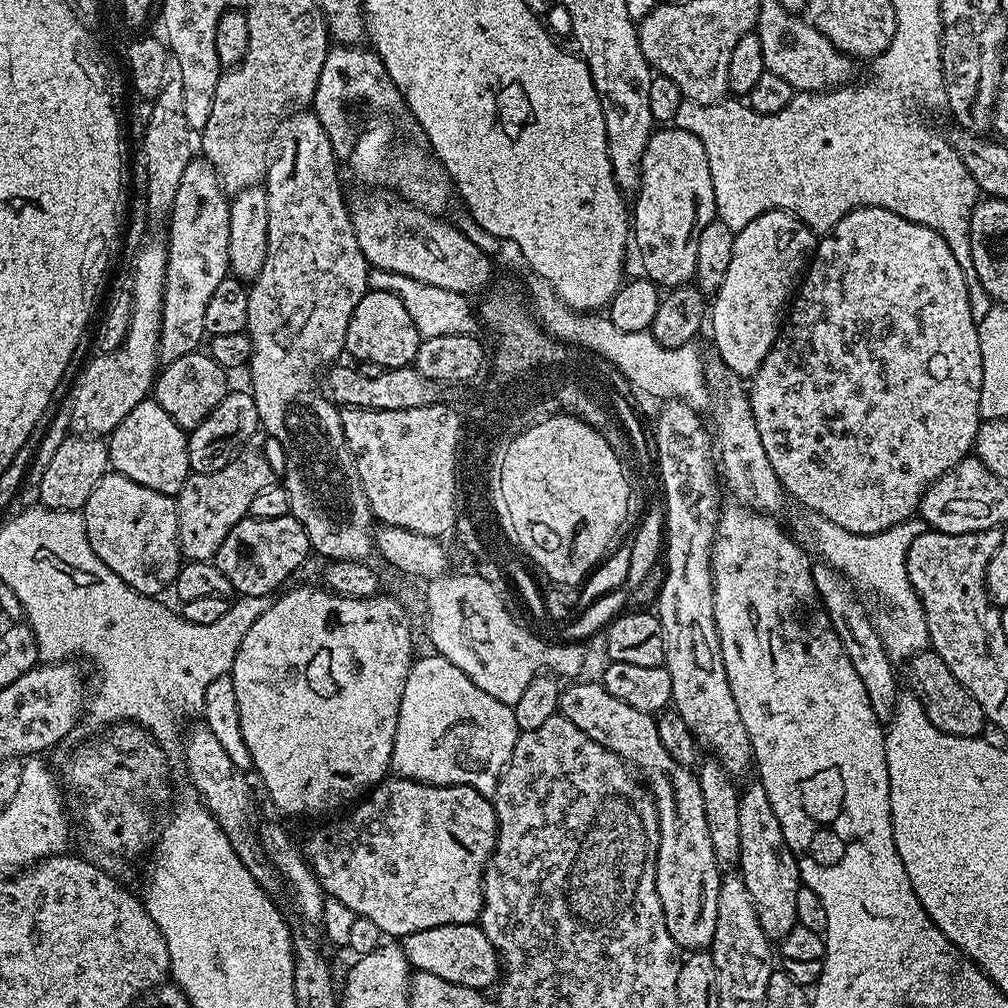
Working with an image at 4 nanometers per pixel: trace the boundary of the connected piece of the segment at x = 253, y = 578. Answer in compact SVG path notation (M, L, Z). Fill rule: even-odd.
M289 514L282 518L258 518L247 515L222 539L214 562L218 570L222 570L222 574L230 578L233 593L271 597L289 583L287 580L307 562L308 556L310 557L308 535L293 516Z

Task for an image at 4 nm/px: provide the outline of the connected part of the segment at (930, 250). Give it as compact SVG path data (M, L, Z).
M854 208L852 211L847 212L829 232L823 233L819 237L814 249L814 255L811 257L810 263L798 285L798 291L795 293L794 299L786 312L787 320L789 318L790 320L785 332L784 329L782 332L782 338L785 338L785 340L784 355L780 358L780 365L772 366L768 369L765 367L762 371L753 373L750 378L750 387L747 389L748 401L752 407L756 429L758 430L758 435L762 438L762 446L766 449L766 458L770 458L770 466L774 466L774 474L778 474L780 485L784 488L785 493L791 499L793 496L801 504L801 509L822 514L822 518L828 518L835 525L842 526L842 530L853 532L856 535L878 534L882 530L890 530L890 526L900 524L904 520L913 519L917 515L924 492L940 476L946 475L961 459L973 451L976 436L982 431L982 419L979 414L979 395L982 389L982 357L978 348L978 330L976 328L978 320L975 315L972 317L972 300L968 297L968 288L970 288L970 281L962 274L962 266L958 266L958 258L954 258L950 246L944 239L934 230L930 230L918 222L910 222L885 208Z

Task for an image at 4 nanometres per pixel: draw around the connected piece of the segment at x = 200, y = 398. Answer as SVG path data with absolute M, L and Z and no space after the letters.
M181 351L159 369L154 383L154 399L185 430L193 430L207 418L230 391L229 373L207 351Z

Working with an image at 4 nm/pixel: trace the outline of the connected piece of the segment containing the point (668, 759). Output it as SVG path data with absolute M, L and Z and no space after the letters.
M584 682L574 684L568 688L563 687L557 702L559 715L574 723L574 726L585 730L592 728L632 728L632 760L633 769L641 772L643 768L676 768L675 759L665 748L661 740L661 729L657 727L652 714L636 710L624 700L606 691L601 683Z

